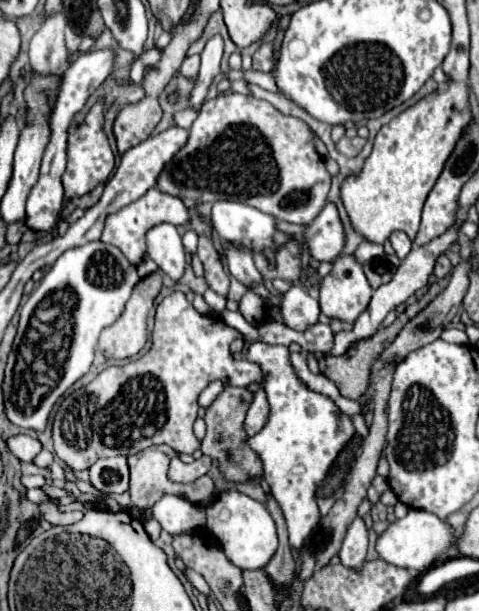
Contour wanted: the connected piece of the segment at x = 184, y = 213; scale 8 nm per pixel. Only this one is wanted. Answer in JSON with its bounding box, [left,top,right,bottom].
[102,187,190,265]

